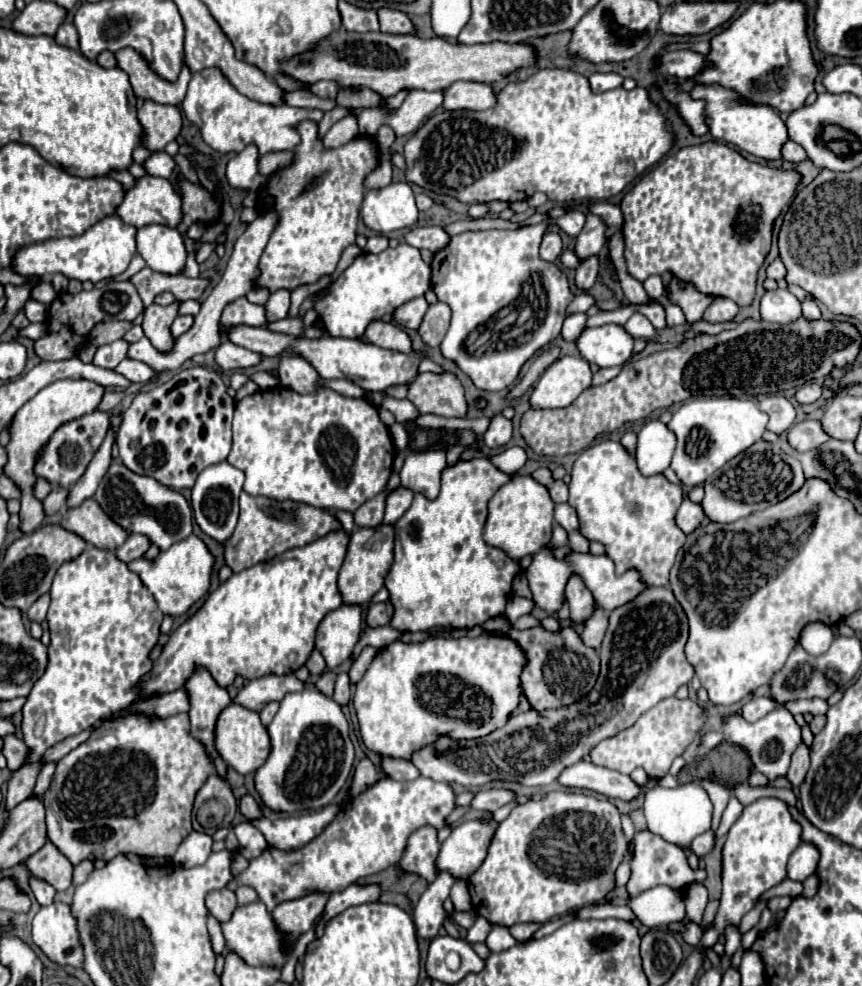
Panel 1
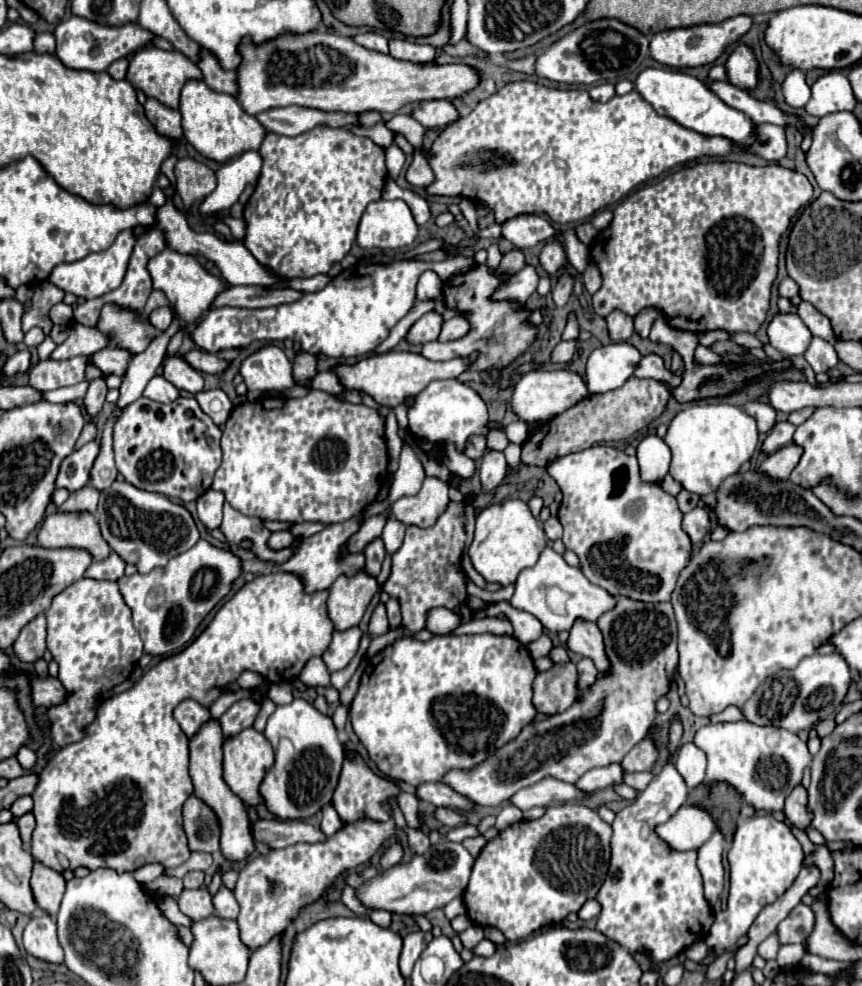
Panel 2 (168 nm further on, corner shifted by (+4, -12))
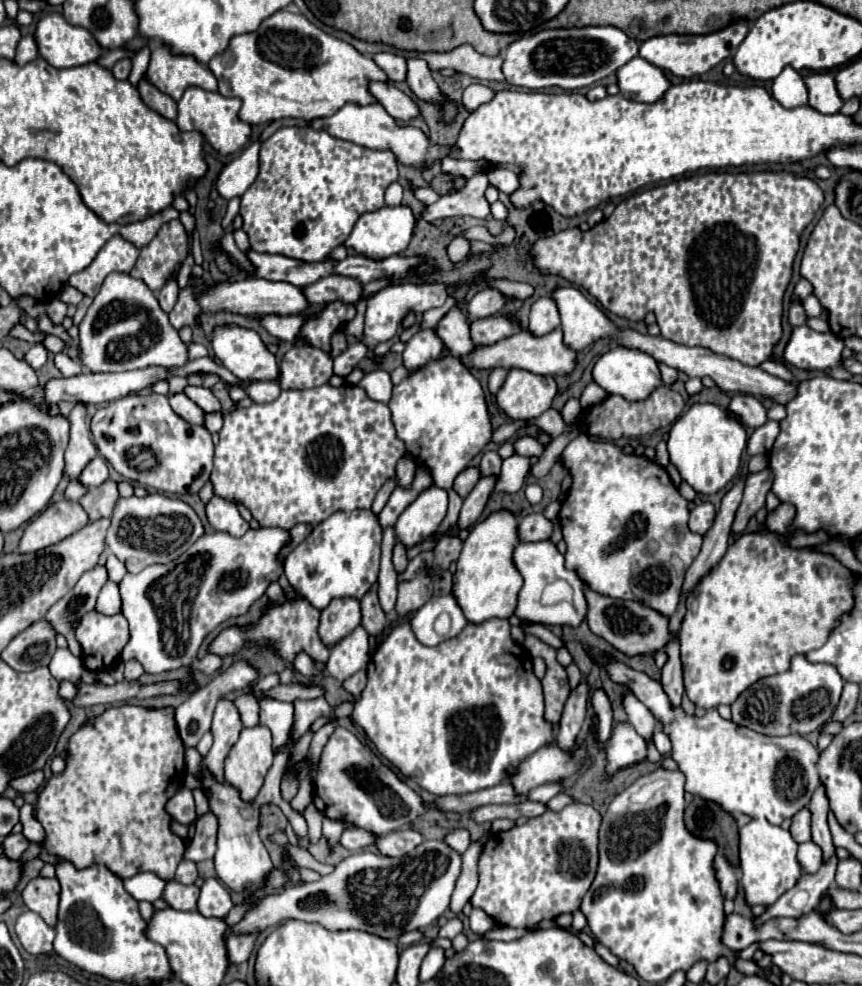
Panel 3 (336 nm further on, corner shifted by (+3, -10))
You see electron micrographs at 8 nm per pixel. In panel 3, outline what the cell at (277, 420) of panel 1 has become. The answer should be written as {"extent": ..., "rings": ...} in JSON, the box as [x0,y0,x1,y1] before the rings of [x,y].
{"extent":[211,384,405,530],"rings":[[[323,384],[323,386],[311,388],[311,390],[283,390],[281,396],[269,404],[251,404],[247,408],[239,408],[235,412],[225,414],[225,424],[219,432],[219,444],[215,446],[215,468],[211,474],[211,482],[213,482],[217,496],[221,496],[233,504],[237,504],[237,502],[243,504],[253,514],[253,518],[265,528],[291,530],[299,522],[317,526],[321,520],[329,518],[337,510],[351,512],[355,508],[371,508],[377,490],[383,486],[383,482],[387,478],[395,476],[395,464],[403,456],[403,452],[405,452],[405,444],[401,444],[401,440],[397,440],[397,434],[393,432],[393,420],[391,420],[389,408],[381,402],[367,398],[367,394],[361,386],[343,384],[339,388],[333,388],[329,384]]]}

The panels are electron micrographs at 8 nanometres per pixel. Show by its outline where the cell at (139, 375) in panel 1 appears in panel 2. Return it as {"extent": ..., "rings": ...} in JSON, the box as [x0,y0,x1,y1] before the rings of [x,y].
{"extent":[144,376,180,404],"rings":[[[154,376],[152,382],[148,382],[144,396],[150,400],[156,400],[156,402],[162,402],[162,404],[170,404],[176,398],[180,398],[180,390],[174,384],[170,384],[166,378]]]}

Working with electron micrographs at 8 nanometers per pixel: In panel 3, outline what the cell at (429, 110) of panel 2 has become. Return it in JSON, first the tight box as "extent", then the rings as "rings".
{"extent":[369,82,421,122],"rings":[[[371,82],[369,90],[395,120],[407,122],[421,116],[417,102],[405,92],[401,92],[393,82]]]}

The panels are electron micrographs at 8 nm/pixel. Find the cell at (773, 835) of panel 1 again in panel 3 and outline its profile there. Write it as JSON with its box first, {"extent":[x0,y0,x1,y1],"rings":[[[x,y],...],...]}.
{"extent":[739,818,801,908],"rings":[[[755,818],[747,826],[739,830],[741,844],[739,844],[739,866],[741,866],[741,890],[745,896],[745,902],[749,906],[765,906],[769,908],[779,896],[783,896],[787,890],[791,890],[799,876],[801,876],[801,866],[797,860],[797,842],[793,836],[783,830],[781,826],[769,824],[765,818]]]}

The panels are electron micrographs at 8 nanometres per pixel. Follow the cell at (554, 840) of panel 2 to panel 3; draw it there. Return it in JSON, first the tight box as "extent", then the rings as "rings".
{"extent":[471,802,601,928],"rings":[[[577,802],[565,806],[561,812],[545,812],[507,832],[493,834],[479,858],[479,886],[471,896],[471,904],[485,910],[497,924],[511,928],[535,926],[541,920],[555,920],[563,912],[575,912],[597,874],[599,826],[601,814],[593,806]]]}

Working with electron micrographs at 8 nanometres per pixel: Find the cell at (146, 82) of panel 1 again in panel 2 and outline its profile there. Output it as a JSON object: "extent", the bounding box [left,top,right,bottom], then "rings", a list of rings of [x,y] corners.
{"extent":[126,48,202,108],"rings":[[[144,48],[134,54],[130,60],[130,68],[126,74],[126,80],[132,82],[134,88],[142,90],[146,96],[152,96],[160,100],[162,104],[170,108],[178,108],[180,102],[180,90],[188,80],[202,80],[200,68],[188,60],[182,52],[178,50],[160,50],[160,48]]]}

